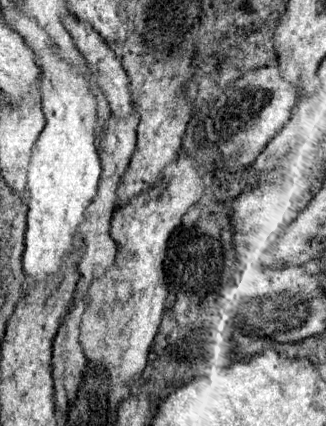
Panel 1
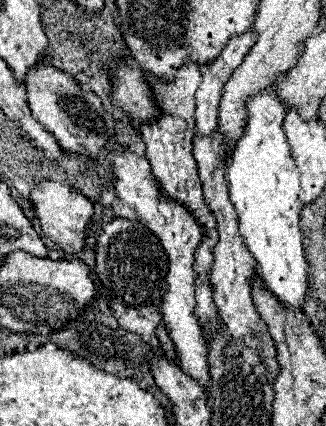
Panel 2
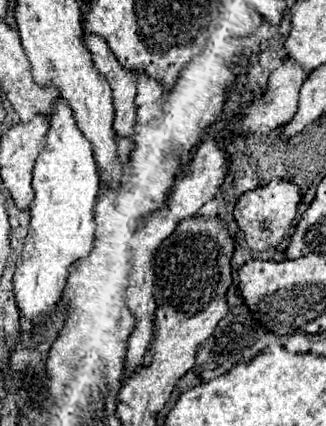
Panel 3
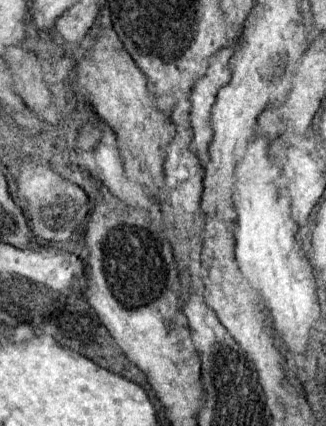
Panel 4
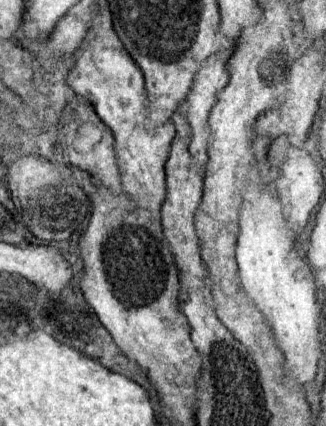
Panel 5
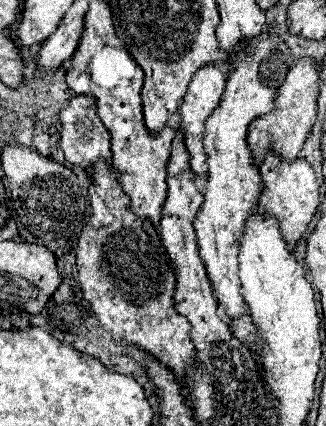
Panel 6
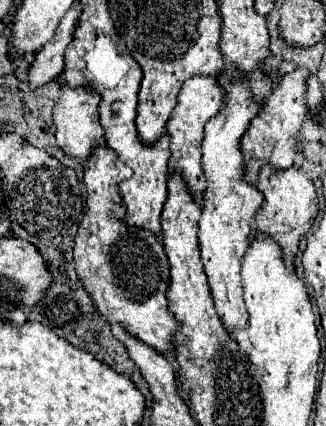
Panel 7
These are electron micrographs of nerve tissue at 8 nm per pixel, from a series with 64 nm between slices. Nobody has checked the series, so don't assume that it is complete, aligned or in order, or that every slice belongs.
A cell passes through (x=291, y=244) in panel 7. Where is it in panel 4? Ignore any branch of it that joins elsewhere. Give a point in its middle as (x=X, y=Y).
(x=301, y=159)

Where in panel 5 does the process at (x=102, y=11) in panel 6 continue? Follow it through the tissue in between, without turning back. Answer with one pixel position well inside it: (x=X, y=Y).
(x=114, y=85)

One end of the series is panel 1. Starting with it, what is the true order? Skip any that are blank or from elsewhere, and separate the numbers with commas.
1, 2, 3, 4, 5, 6, 7

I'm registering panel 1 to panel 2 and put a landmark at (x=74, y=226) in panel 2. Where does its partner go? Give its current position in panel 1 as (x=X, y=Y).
(x=255, y=222)

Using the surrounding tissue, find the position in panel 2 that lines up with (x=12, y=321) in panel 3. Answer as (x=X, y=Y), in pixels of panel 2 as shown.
(x=315, y=327)

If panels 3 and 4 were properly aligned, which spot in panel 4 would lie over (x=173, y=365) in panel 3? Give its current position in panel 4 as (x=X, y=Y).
(x=150, y=359)

